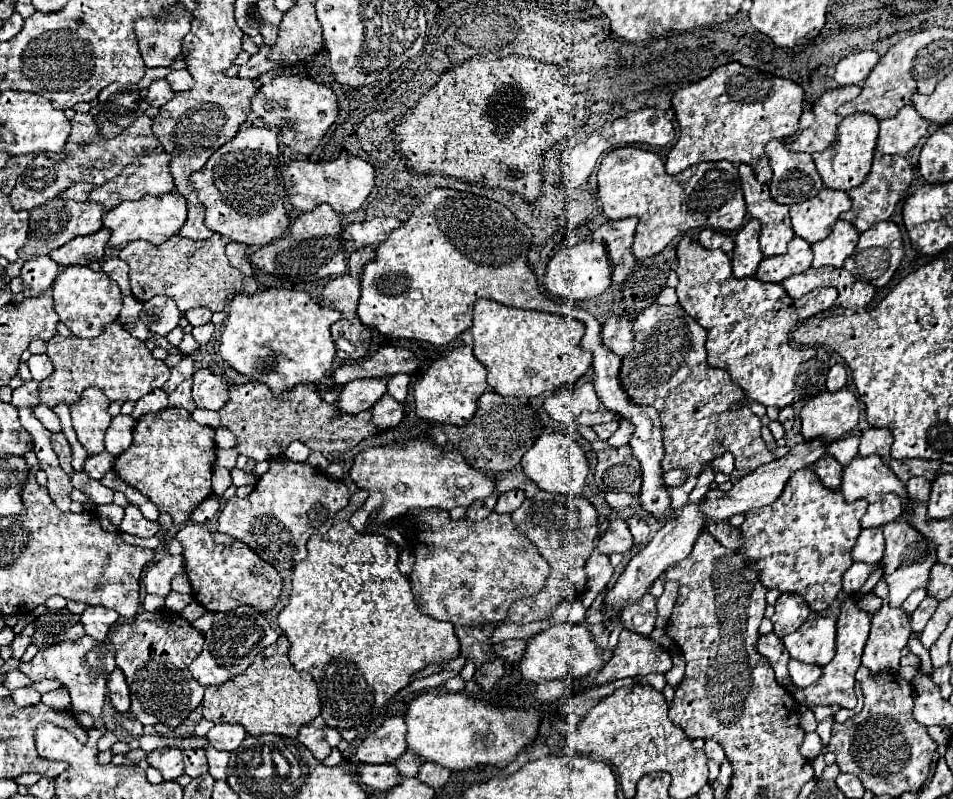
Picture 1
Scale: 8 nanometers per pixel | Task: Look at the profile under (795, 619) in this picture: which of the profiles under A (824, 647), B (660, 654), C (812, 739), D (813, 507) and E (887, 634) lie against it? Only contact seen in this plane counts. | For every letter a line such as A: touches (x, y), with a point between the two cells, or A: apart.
A: touches (798, 628)
B: apart
C: apart
D: touches (802, 597)
E: apart

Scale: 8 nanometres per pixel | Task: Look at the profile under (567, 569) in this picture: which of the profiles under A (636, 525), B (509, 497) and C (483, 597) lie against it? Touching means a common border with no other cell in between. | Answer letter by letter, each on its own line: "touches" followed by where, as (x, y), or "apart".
A: apart
B: touches (520, 505)
C: touches (536, 549)

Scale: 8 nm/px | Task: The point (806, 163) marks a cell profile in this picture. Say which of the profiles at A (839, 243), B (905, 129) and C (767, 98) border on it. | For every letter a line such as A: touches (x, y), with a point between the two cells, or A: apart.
A: apart
B: apart
C: touches (768, 158)

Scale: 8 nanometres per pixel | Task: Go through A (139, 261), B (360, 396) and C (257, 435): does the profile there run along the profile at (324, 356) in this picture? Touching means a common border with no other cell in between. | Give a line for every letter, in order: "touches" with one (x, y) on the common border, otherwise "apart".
A: touches (238, 294)
B: apart
C: touches (279, 393)

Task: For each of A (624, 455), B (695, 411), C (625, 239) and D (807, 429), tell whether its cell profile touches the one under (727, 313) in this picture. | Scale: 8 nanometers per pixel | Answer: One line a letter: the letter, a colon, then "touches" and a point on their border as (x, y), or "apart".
A: apart
B: touches (706, 353)
C: apart
D: touches (816, 396)

